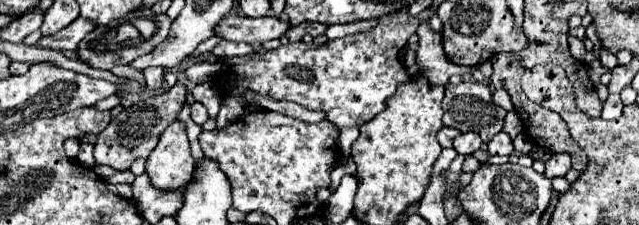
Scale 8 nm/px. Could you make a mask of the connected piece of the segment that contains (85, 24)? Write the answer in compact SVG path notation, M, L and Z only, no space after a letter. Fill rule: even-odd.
M76 18L70 26L66 26L64 30L60 30L58 34L50 36L50 38L42 38L38 42L38 48L52 48L52 50L76 50L78 42L92 32L94 26L92 22L88 22L86 18Z

